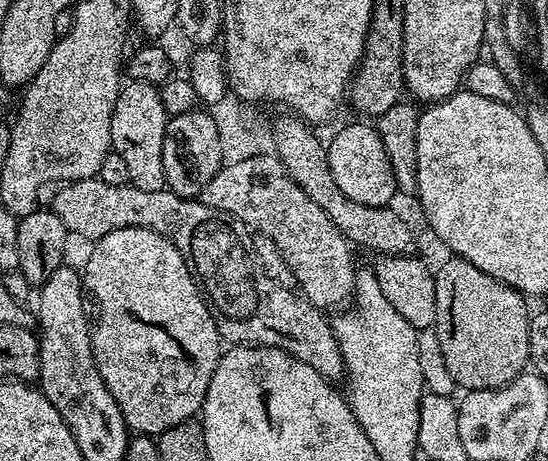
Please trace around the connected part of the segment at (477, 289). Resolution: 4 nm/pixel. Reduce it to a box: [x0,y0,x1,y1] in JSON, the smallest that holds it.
[433,255,531,390]

